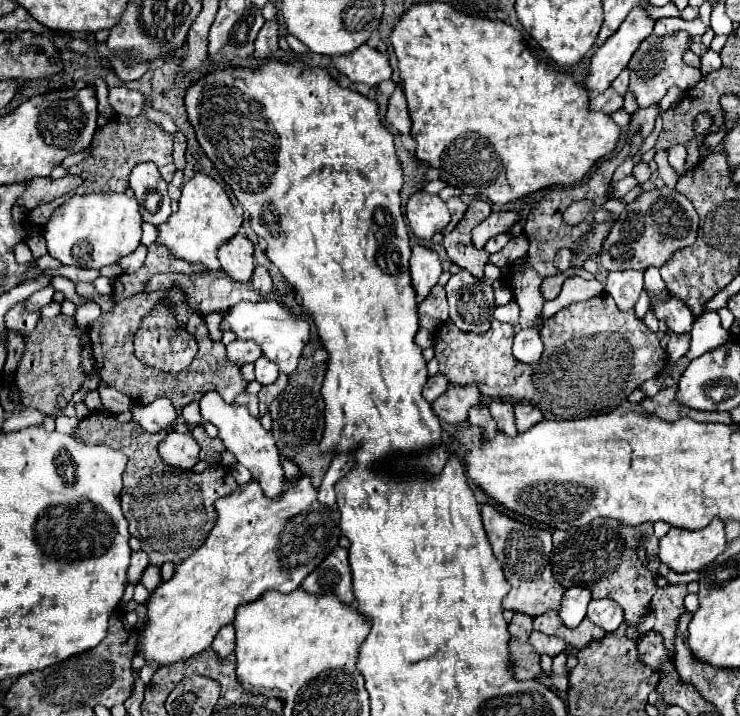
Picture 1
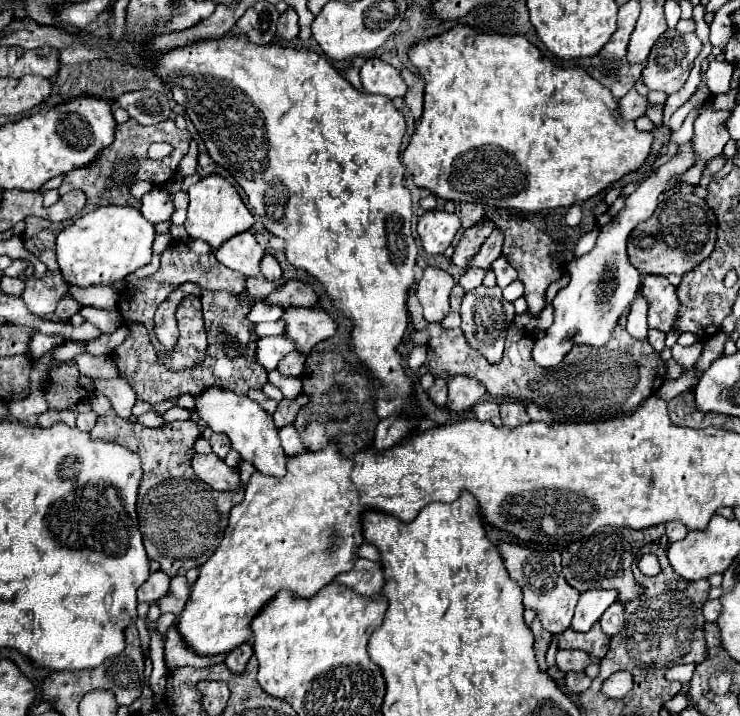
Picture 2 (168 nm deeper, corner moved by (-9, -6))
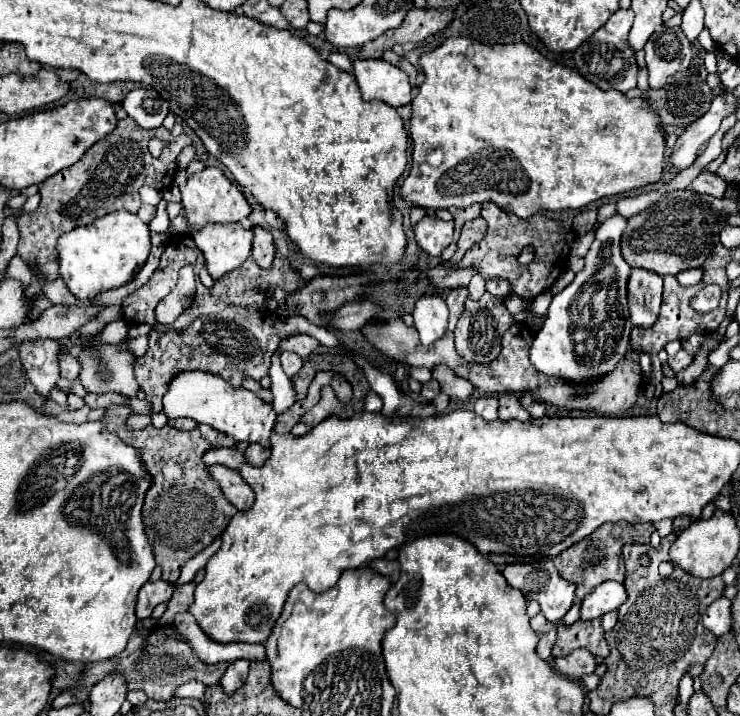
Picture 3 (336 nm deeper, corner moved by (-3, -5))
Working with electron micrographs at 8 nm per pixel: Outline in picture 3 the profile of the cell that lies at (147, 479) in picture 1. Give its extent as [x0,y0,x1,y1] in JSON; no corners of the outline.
[101,404,237,584]

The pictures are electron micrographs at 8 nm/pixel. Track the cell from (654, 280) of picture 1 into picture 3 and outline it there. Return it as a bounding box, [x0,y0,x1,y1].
[677,268,701,286]

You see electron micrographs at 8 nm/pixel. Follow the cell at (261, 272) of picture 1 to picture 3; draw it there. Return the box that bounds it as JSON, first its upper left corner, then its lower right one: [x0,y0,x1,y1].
[253,226,275,268]

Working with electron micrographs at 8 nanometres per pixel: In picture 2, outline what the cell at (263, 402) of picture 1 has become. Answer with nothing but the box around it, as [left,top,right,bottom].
[273,395,309,429]

